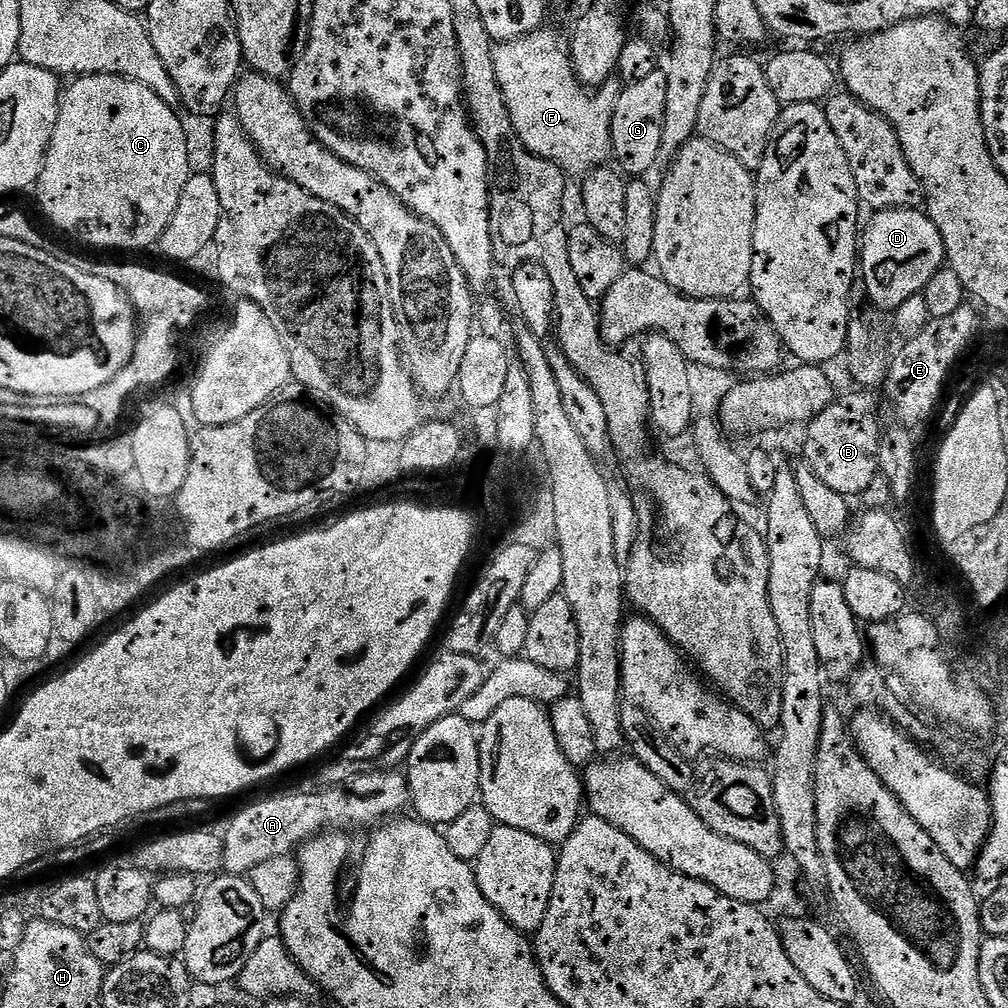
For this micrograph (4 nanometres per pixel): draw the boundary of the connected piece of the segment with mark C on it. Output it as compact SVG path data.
M81 76L73 79L72 84L63 89L58 110L58 122L54 126L54 134L48 143L48 153L44 155L44 168L40 179L34 185L34 193L40 199L40 208L44 216L56 228L61 228L68 236L89 244L92 248L148 248L159 241L166 230L170 218L174 218L174 210L178 206L178 198L182 198L182 190L188 177L193 175L194 168L188 161L188 136L184 133L184 124L179 120L177 109L171 108L150 86L142 86L142 82L127 80L121 76Z

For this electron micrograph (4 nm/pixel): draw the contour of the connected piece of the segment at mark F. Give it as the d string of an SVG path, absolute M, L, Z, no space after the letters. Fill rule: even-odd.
M547 30L532 32L513 44L496 44L492 57L514 130L526 150L569 173L588 174L609 163L617 89L604 86L595 93L597 96L591 96L593 93L576 77L565 37L563 40Z

